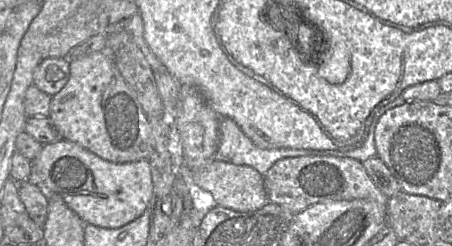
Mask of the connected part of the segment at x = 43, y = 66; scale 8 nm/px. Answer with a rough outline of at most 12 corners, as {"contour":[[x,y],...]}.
{"contour":[[48,58],[33,73],[33,85],[57,94],[70,74],[68,58]]}

